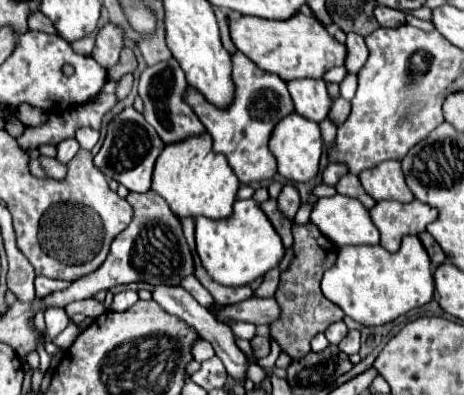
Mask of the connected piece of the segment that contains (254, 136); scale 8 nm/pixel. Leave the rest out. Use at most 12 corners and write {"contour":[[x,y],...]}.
{"contour":[[233,55],[227,111],[187,103],[243,185],[273,179],[271,129],[295,111],[281,77]]}

